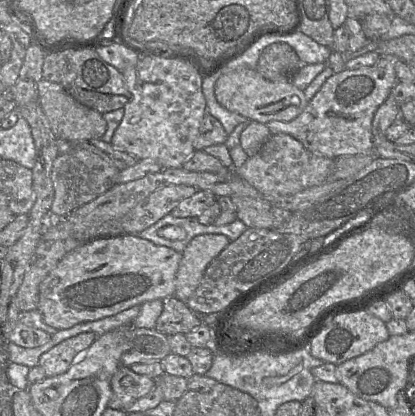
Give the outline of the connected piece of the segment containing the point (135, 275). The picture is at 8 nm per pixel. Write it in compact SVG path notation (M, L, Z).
M135 234L93 239L65 255L42 281L38 311L47 325L59 331L79 323L116 315L148 301L163 300L175 294L175 279L181 259L182 253L155 245Z

